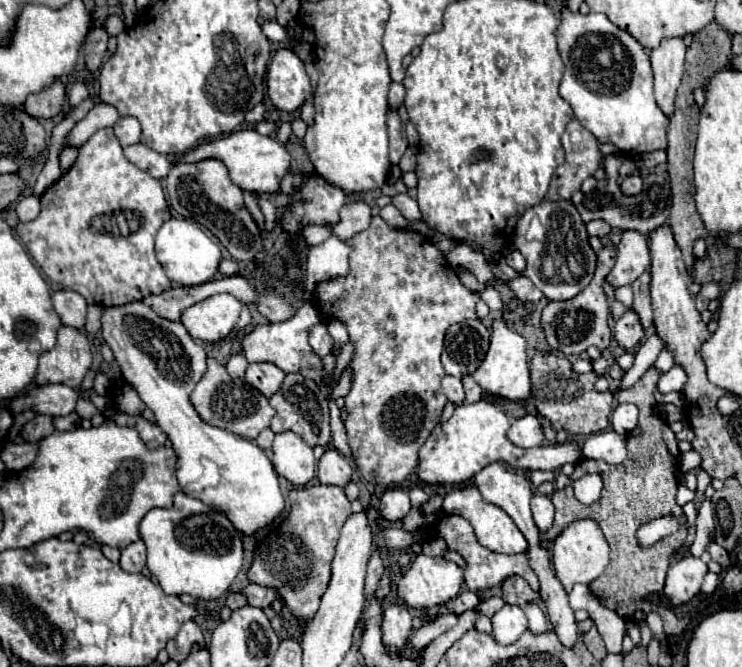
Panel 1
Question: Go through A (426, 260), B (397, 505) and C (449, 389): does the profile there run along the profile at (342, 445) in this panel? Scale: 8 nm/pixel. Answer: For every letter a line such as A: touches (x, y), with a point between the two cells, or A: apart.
A: touches (348, 442)
B: apart
C: apart

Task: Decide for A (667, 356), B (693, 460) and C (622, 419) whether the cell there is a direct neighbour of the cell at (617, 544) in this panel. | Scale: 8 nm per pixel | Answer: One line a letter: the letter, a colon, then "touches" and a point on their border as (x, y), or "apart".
A: touches (657, 369)
B: touches (679, 462)
C: touches (638, 414)

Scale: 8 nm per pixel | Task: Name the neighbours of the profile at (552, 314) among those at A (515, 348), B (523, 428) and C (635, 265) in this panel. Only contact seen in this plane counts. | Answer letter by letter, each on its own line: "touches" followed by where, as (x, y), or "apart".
A: apart
B: apart
C: touches (613, 265)

